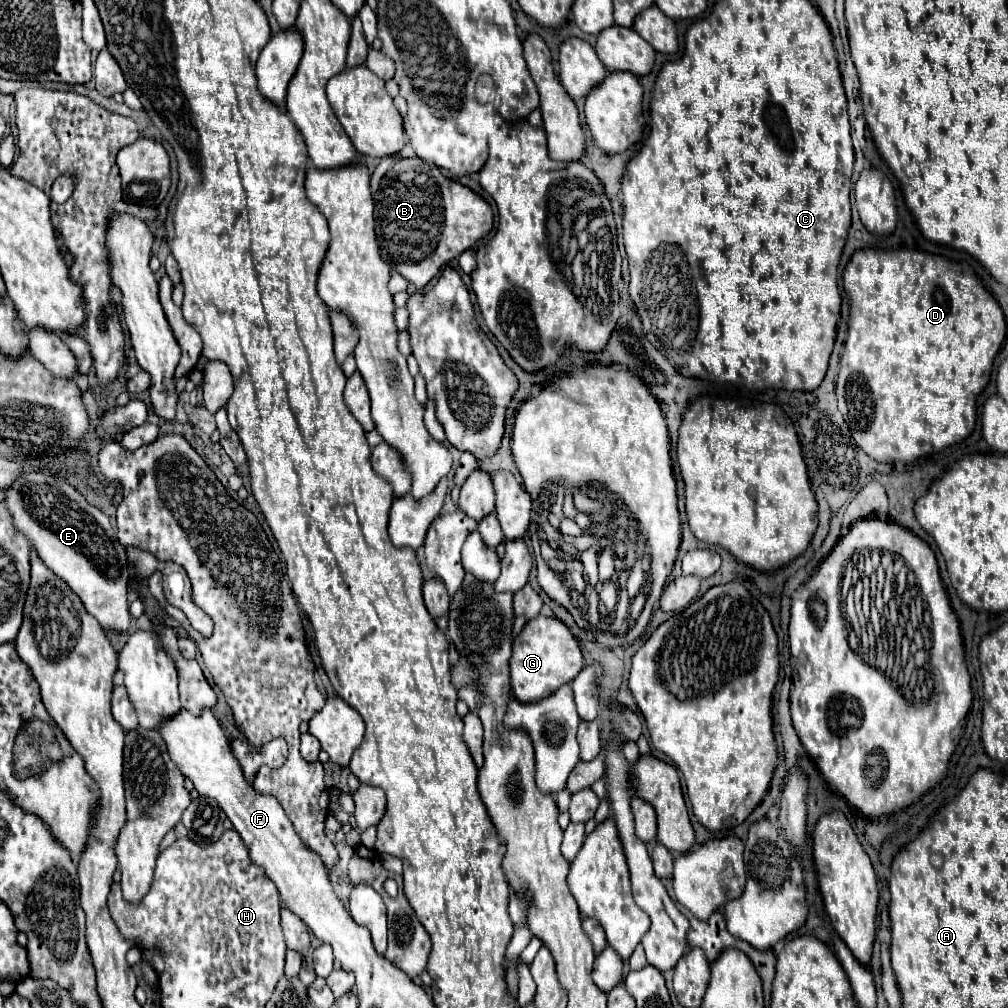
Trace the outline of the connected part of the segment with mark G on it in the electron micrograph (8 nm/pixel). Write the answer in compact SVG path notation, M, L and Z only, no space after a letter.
M536 616L526 622L522 632L514 638L512 658L510 658L510 678L512 694L518 702L532 702L548 692L554 692L558 686L574 680L574 676L584 668L584 656L578 640L558 618Z

